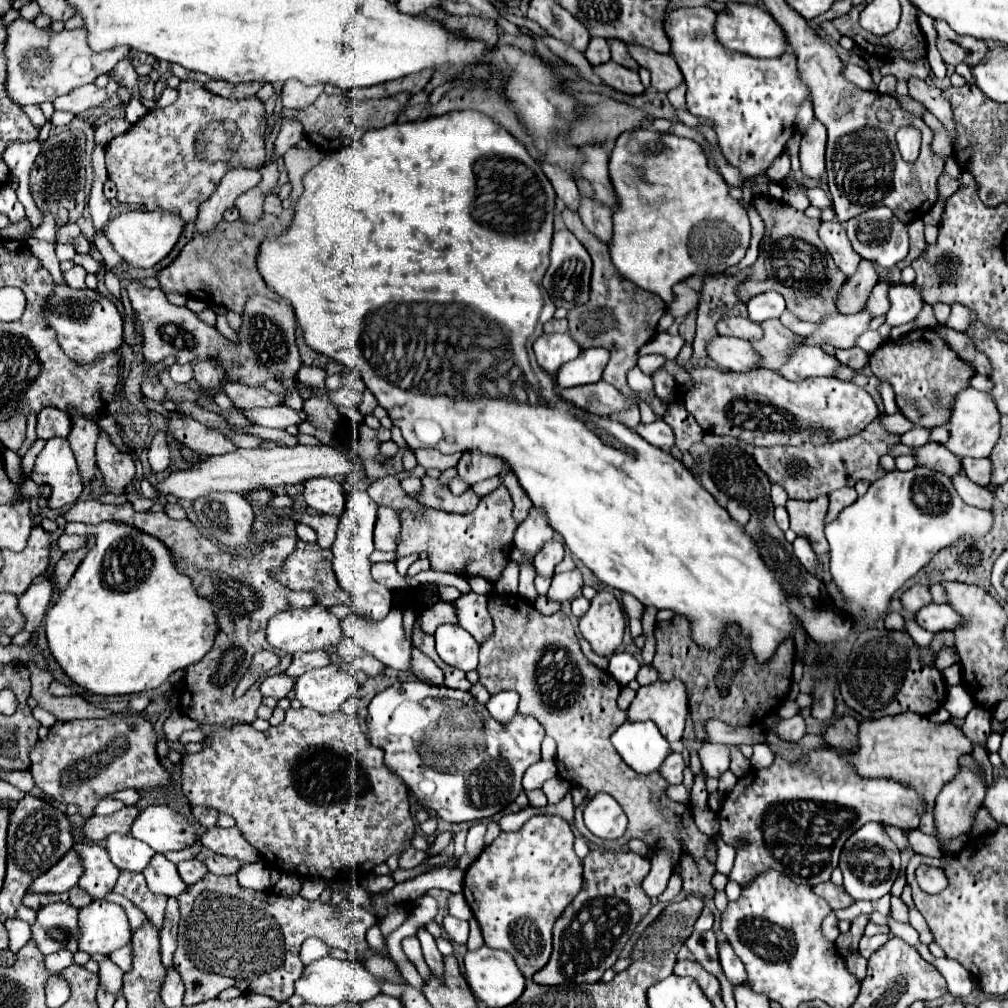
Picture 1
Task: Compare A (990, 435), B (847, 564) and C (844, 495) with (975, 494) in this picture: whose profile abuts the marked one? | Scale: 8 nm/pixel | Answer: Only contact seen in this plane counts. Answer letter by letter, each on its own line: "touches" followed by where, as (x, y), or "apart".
A: apart
B: touches (965, 501)
C: apart

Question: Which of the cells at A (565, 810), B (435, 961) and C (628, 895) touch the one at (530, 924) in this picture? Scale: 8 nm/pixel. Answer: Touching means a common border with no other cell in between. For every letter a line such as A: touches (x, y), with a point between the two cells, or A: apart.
A: touches (560, 816)
B: apart
C: touches (558, 917)

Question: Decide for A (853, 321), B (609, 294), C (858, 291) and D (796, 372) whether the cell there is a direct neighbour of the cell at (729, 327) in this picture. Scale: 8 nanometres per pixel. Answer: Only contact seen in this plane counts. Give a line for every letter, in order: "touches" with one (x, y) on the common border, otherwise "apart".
A: apart
B: apart
C: apart
D: apart

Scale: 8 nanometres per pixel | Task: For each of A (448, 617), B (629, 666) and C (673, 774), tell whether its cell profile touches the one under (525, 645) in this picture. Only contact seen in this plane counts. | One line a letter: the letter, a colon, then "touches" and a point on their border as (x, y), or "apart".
A: apart
B: touches (614, 678)
C: touches (662, 777)

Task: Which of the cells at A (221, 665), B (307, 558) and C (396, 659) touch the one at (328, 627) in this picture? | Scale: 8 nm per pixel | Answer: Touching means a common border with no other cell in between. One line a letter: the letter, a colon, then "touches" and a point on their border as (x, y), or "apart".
A: touches (278, 613)
B: touches (322, 605)
C: touches (341, 627)

